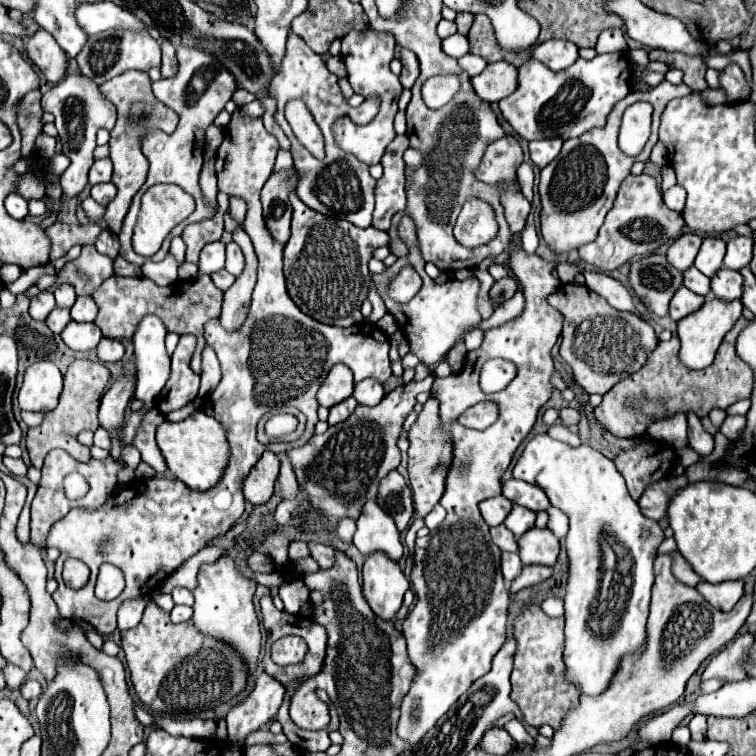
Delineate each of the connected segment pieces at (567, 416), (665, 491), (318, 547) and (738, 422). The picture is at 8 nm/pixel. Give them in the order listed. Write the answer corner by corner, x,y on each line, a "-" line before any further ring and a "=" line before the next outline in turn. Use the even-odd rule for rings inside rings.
561,407
559,409
559,419
561,419
561,423
563,425
577,425
579,423
579,411
577,409
573,409
573,407
=
685,475
681,477
665,477
657,483
651,483
651,487
647,487
647,491
643,491
643,495
639,497
637,505
641,509
641,513
653,521
659,521
665,517
667,513
667,501
671,499
671,495
685,487
687,479
=
307,541
309,545
309,551
311,551
311,557
319,563
321,569
329,569
333,565
333,559
335,559
335,549
331,545
325,545
325,543
315,543
315,541
=
729,415
729,417
725,419
723,427
721,427
721,433
723,433
727,439
735,441
735,439
741,437
745,425
747,425
747,417
739,417
739,415
733,415
733,417
731,417
731,415

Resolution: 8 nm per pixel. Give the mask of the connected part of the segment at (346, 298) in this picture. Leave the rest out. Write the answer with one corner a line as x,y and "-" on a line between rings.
291,193
291,205
291,239
285,245
283,273
293,303
305,315
327,325
351,327
361,323
363,315
359,309
371,287
367,263
375,247
389,245
389,235
385,231
375,231
375,227
359,229
349,221
339,221
339,227
333,227
329,217
309,209
295,193

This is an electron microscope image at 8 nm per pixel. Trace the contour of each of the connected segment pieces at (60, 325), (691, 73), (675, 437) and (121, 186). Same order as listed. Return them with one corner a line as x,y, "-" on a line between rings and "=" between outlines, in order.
55,307
51,313
49,313
49,317
47,317
47,327
53,331
53,333
61,333
65,327
67,327
67,323
71,321
71,317
69,317
69,309
61,309
61,307
=
661,49
649,52
650,61
665,61
669,67
677,67
685,73
685,85
689,85
693,91
707,89
705,81
705,63
703,57
689,57
683,53
667,53
=
675,413
663,421
655,421
643,439
661,439
667,441
671,447
681,449
687,445
687,415
685,413
=
127,71
119,77
113,77
109,81
105,81
99,91
103,93
105,99
109,99
115,107
117,107
117,123
111,129
111,139
109,139
109,147
111,147
111,161
113,161
113,183
117,185
117,197
107,205
105,209
105,223
113,233
121,231
121,223
123,217
129,209
129,203
135,195
135,191
141,189
141,185
145,183
147,177
147,159
141,153
141,137
145,133
145,127
157,127
165,133
173,133
177,127
177,113
173,109
169,109
165,103
161,103
153,91
151,91
151,81
149,75
143,71

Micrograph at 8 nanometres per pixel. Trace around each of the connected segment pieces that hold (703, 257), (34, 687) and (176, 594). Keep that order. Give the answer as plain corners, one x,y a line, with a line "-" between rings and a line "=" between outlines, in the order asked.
705,237
699,255
695,259
695,267
703,275
713,277
723,267
723,257
725,257
725,241
721,237
=
25,681
23,685
21,685
21,695
29,701
29,699
37,699
39,695
41,695
41,685
37,683
37,681
=
175,587
173,589
173,601
177,605
193,605
193,593
189,589
183,589
183,587

